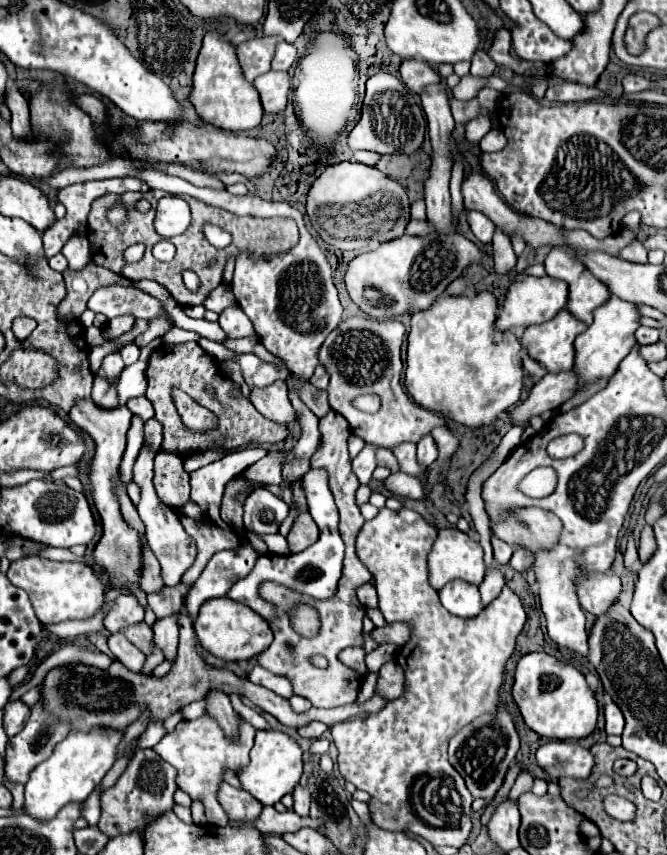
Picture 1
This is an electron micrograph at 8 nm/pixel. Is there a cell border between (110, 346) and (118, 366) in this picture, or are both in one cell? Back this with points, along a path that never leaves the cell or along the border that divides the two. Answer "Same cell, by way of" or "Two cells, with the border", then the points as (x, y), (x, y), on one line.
Two cells, with the border (98, 373), (100, 368), (102, 367), (102, 362), (104, 358), (106, 358), (108, 354), (119, 353)

